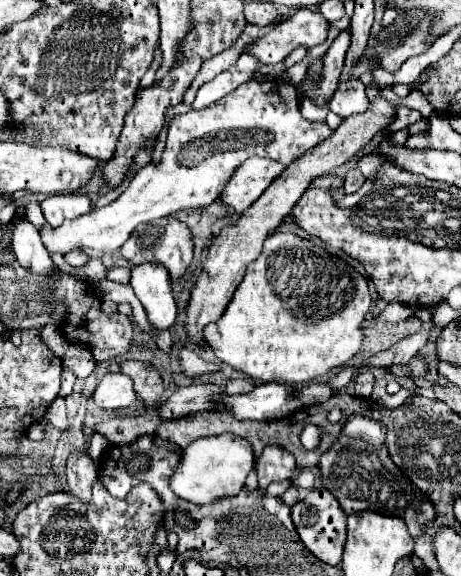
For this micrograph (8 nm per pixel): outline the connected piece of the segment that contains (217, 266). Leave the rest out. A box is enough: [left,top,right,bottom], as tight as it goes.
[186,97,394,341]

